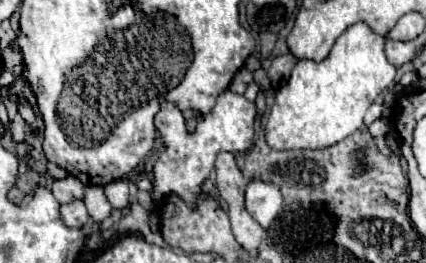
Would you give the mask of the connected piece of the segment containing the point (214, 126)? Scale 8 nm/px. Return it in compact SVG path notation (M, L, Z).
M225 90L219 98L215 108L203 116L203 120L197 124L195 132L189 134L185 128L185 118L181 110L177 110L175 104L163 104L159 114L155 116L155 126L163 136L165 142L165 154L161 154L159 162L153 168L155 174L155 190L153 196L155 200L163 200L171 192L179 194L187 204L195 206L197 198L201 196L201 186L205 178L209 176L215 156L223 150L227 152L247 152L253 146L253 136L255 136L255 116L257 108L255 102L245 100L243 96Z

